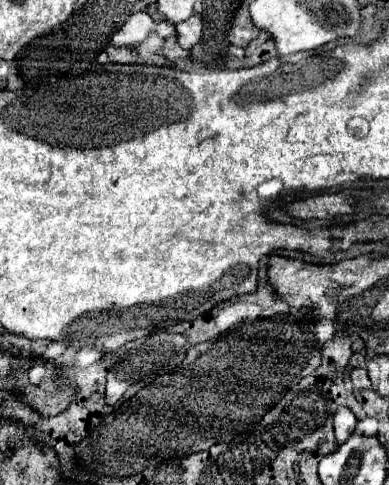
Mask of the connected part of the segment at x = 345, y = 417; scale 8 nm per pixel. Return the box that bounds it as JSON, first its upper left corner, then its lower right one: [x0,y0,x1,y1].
[333,406,357,444]

